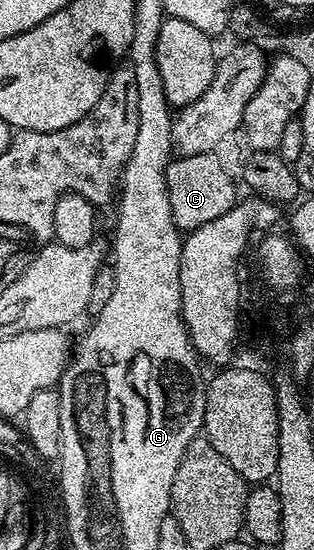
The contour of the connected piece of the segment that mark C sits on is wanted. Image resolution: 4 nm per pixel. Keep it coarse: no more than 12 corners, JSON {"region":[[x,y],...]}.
{"region":[[214,152],[178,156],[166,171],[174,224],[189,233],[236,203]]}

